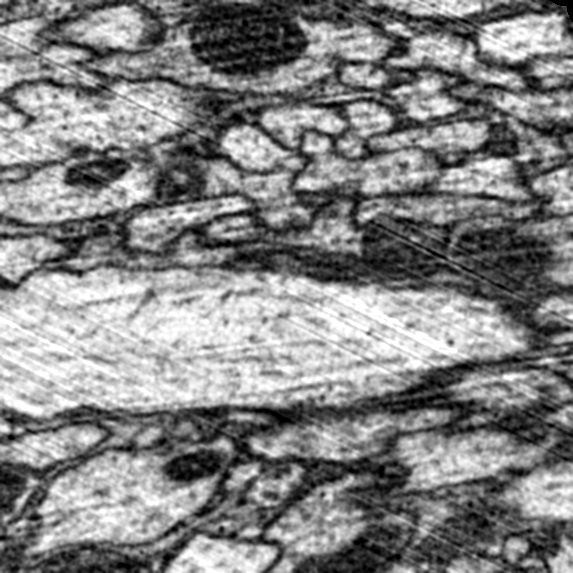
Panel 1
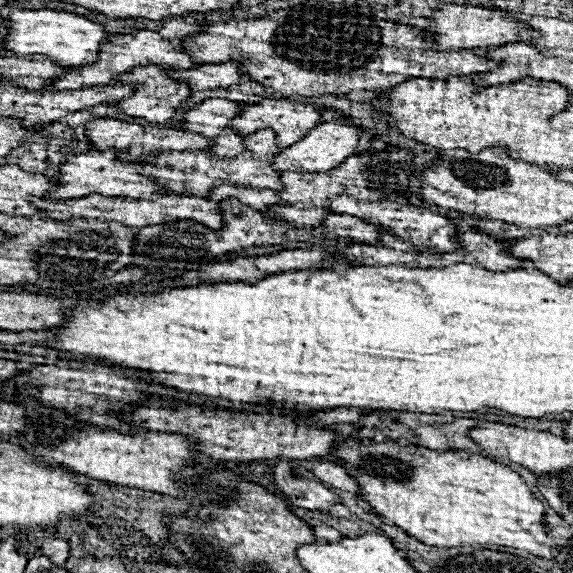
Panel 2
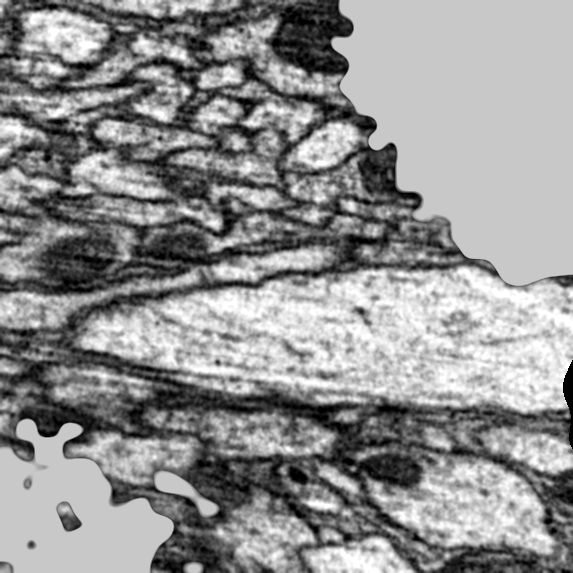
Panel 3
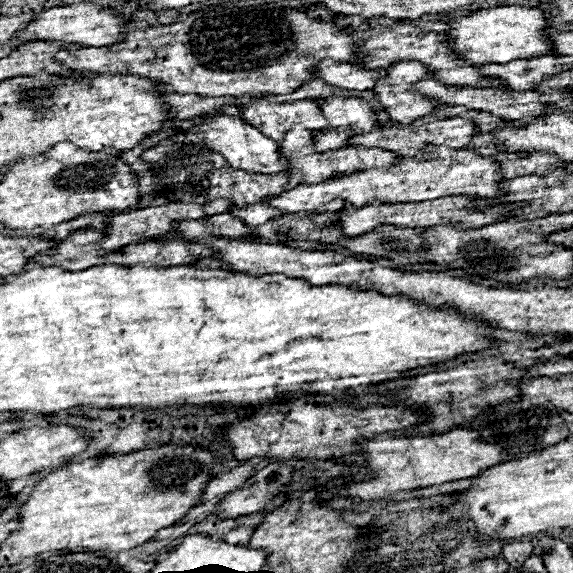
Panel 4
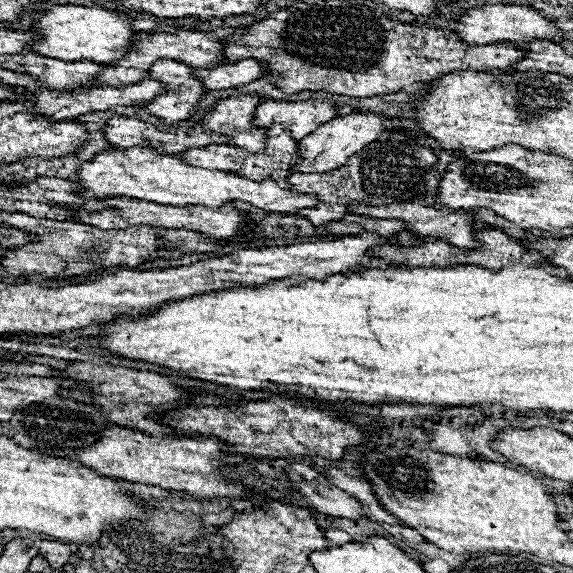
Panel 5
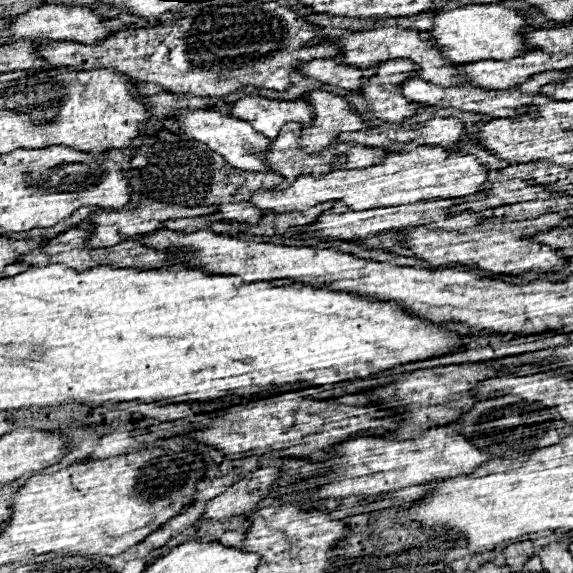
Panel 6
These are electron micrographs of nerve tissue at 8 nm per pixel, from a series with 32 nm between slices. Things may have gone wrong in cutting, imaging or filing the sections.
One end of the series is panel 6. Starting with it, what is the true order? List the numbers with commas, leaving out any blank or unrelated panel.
6, 5, 4, 3, 2, 1

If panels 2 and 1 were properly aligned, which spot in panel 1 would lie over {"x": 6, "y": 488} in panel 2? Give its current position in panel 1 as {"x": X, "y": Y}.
{"x": 566, "y": 488}

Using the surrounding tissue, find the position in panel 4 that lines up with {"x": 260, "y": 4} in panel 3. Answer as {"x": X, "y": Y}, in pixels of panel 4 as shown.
{"x": 312, "y": 4}

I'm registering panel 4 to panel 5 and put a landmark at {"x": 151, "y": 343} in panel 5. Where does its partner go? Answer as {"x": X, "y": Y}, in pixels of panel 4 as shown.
{"x": 421, "y": 343}

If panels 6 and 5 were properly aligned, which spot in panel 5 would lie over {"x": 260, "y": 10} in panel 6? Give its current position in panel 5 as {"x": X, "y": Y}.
{"x": 312, "y": 10}

